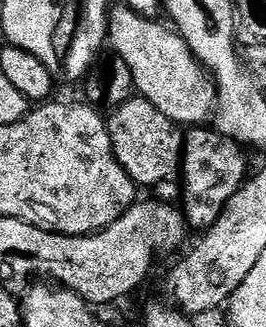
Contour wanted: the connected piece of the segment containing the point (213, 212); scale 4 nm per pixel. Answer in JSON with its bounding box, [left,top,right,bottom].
[181,127,246,229]

